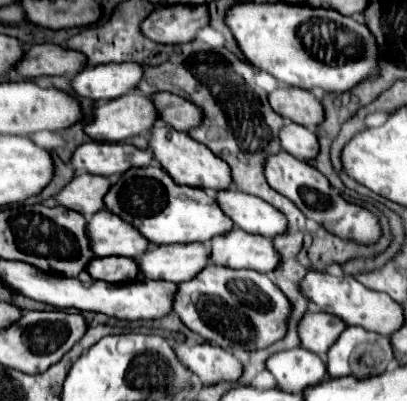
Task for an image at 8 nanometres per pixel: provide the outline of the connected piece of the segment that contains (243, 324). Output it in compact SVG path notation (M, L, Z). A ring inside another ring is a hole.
M208 264L192 280L178 284L172 310L192 332L208 342L216 342L222 348L234 344L244 350L258 350L268 348L284 336L290 302L286 302L286 296L282 296L270 274Z

